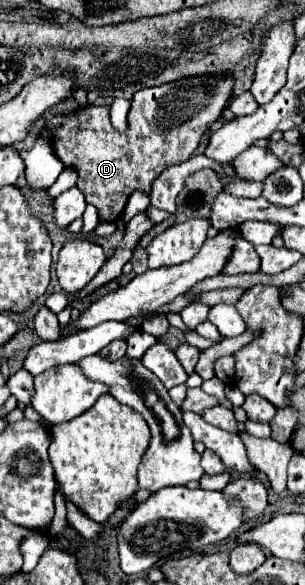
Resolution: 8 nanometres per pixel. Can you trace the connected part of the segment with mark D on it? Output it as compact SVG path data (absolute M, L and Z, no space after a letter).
M193 77L177 83L165 83L137 91L131 99L127 115L127 129L121 133L109 121L107 105L85 105L77 113L53 115L39 135L51 135L55 157L67 167L77 171L77 187L87 203L95 205L101 223L113 223L121 217L123 207L133 191L149 195L151 183L171 165L187 161L201 135L219 117L231 97L233 79L229 77Z

